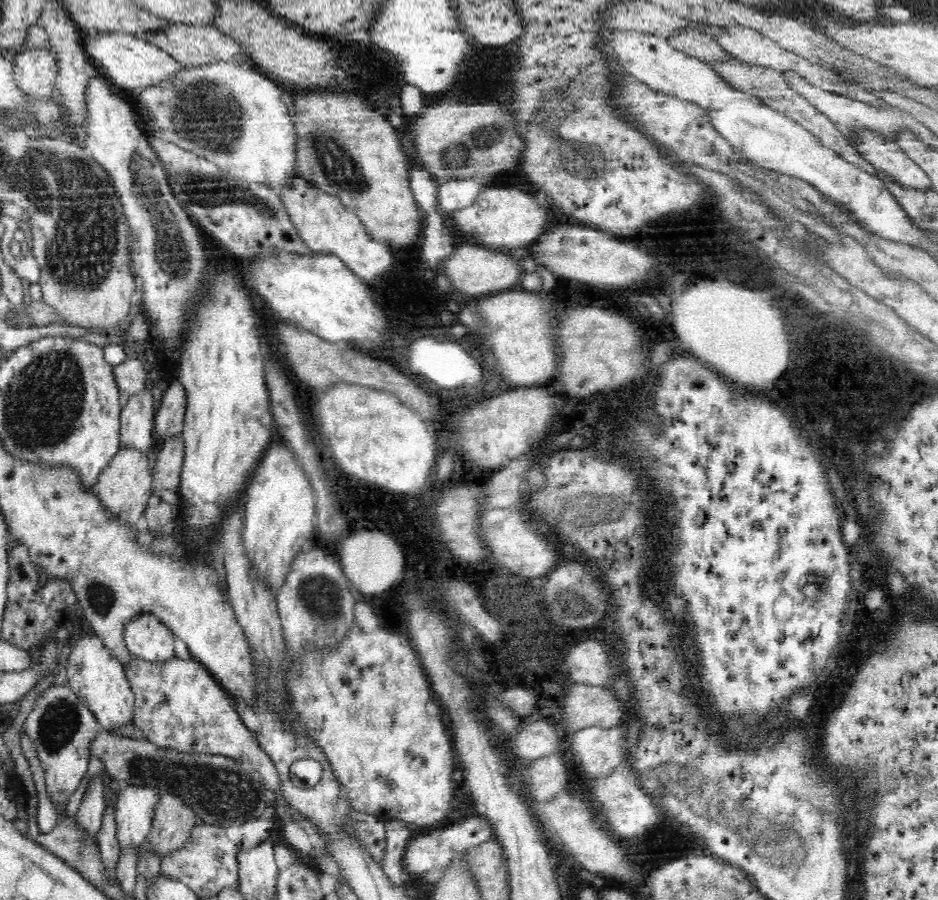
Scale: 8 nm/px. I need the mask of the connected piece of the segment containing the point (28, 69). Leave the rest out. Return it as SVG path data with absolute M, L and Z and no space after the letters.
M26 46L11 59L17 86L37 101L40 97L50 100L59 72L59 61L51 48Z

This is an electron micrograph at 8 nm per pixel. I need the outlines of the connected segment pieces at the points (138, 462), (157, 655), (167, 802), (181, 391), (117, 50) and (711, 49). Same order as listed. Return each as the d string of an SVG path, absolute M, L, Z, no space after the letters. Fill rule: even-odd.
M122 445L118 452L110 459L106 468L100 472L93 488L98 493L98 497L102 499L102 503L108 507L108 511L116 513L121 520L135 525L144 514L148 498L152 494L152 482L154 482L152 470L150 458L148 458L144 451L134 447L134 445L129 447Z
M142 614L124 630L127 649L136 659L150 663L166 663L175 656L176 638L151 614Z
M162 793L156 809L151 831L139 847L139 853L156 849L162 858L186 842L198 817L178 793Z
M180 379L172 380L165 392L162 404L154 416L154 432L164 442L169 436L183 431L186 414L186 387Z
M124 33L116 34L82 34L83 41L85 42L86 54L92 59L92 64L98 66L100 69L106 70L107 78L122 88L134 90L134 88L150 88L162 85L166 82L174 81L184 70L185 66L178 60L175 60L168 52L149 44L139 36L134 36Z
M688 28L688 30L684 30L684 32L680 30L675 38L670 38L668 42L674 50L697 58L709 65L720 64L720 62L730 62L730 60L736 59L734 55L720 46L717 40L693 28Z

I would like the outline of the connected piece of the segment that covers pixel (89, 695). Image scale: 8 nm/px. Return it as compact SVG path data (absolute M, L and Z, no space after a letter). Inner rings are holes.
M86 635L76 642L76 646L71 648L69 654L66 673L72 691L98 717L98 722L104 730L116 730L116 728L132 722L135 694L130 681L128 681L125 666L112 653L110 647L104 645L100 636Z

